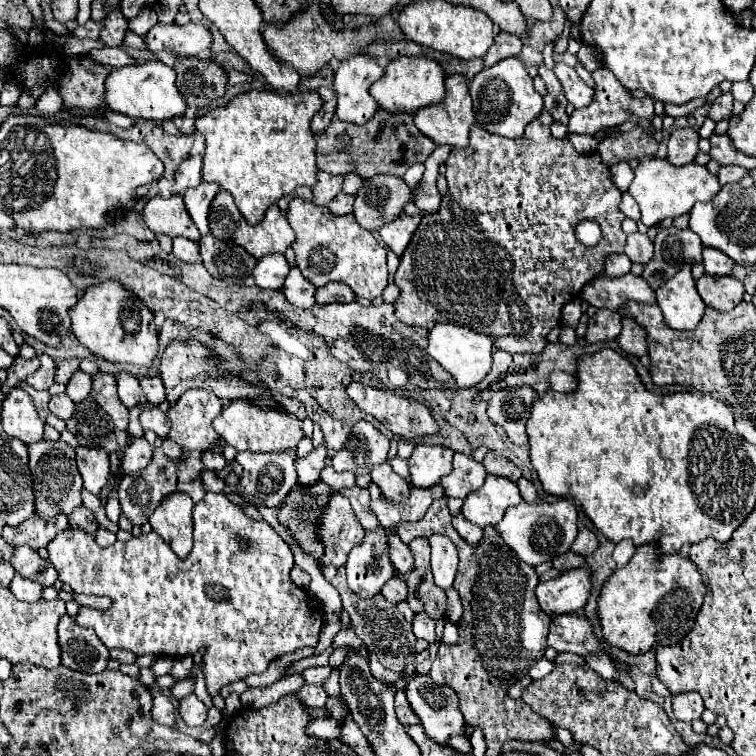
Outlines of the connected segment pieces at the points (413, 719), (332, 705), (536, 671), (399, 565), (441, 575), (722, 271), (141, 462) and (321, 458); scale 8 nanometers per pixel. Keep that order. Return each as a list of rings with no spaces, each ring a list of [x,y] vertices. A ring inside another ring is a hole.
[[[403,689],[395,693],[395,715],[397,715],[399,723],[401,723],[405,729],[419,723],[417,715],[413,715],[413,709],[409,707],[409,703],[407,703],[407,699],[405,699],[405,691],[403,691]]]
[[[328,697],[326,707],[329,709],[332,717],[339,722],[343,722],[350,713],[348,707],[340,697]]]
[[[543,657],[541,661],[537,661],[537,663],[529,669],[529,677],[531,677],[531,679],[541,679],[541,677],[545,677],[553,667],[555,667],[555,665]]]
[[[387,533],[389,559],[397,571],[413,571],[413,557],[409,547],[399,539],[397,533]]]
[[[431,535],[429,545],[431,545],[431,569],[435,583],[441,589],[447,589],[453,585],[457,573],[457,563],[459,563],[457,549],[453,541],[447,539],[445,535]]]
[[[705,247],[703,249],[703,267],[705,267],[707,275],[713,275],[713,277],[731,275],[733,265],[735,263],[725,253],[721,253],[721,251],[713,249],[713,247]]]
[[[145,437],[131,439],[131,443],[121,453],[121,469],[123,473],[135,473],[145,469],[151,463],[153,447],[147,443]]]
[[[315,447],[307,457],[297,459],[297,485],[305,487],[305,485],[313,485],[319,481],[319,473],[325,467],[325,457],[327,457],[327,449]]]

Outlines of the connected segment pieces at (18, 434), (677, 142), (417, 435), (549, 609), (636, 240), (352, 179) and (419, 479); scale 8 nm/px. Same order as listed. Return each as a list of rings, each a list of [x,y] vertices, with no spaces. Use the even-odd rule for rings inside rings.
[[[19,387],[11,389],[1,403],[1,425],[9,437],[21,439],[25,445],[43,439],[45,423],[39,419],[33,399]]]
[[[683,127],[683,129],[675,129],[669,137],[669,151],[667,151],[667,161],[671,165],[687,165],[695,159],[699,147],[697,147],[699,135],[695,129],[691,127]]]
[[[351,383],[347,387],[347,393],[361,411],[369,413],[385,429],[389,429],[395,435],[401,435],[403,439],[421,439],[425,435],[435,435],[439,431],[439,427],[437,427],[435,419],[431,417],[429,409],[425,405],[421,405],[419,401],[413,401],[413,399],[407,399],[407,397],[397,397],[389,391],[379,391],[379,389],[373,389],[373,387],[365,387],[361,383]]]
[[[587,567],[561,573],[559,577],[539,583],[535,589],[541,611],[549,615],[577,613],[585,607],[591,593],[591,571]]]
[[[631,233],[627,237],[627,245],[625,245],[625,255],[631,259],[631,263],[649,263],[649,259],[653,257],[653,243],[649,241],[647,235],[641,233]]]
[[[349,173],[349,175],[345,175],[345,181],[343,181],[343,189],[341,189],[341,191],[345,191],[345,193],[355,193],[355,191],[361,187],[361,183],[363,183],[363,179],[361,179],[359,175]]]
[[[419,443],[407,459],[413,487],[433,487],[443,475],[451,471],[453,451],[441,445]]]

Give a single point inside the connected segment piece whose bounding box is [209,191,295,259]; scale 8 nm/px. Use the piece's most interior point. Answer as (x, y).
(273, 235)

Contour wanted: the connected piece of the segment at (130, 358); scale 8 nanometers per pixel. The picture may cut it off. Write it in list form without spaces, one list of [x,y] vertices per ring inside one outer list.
[[[103,283],[97,287],[89,287],[83,293],[83,299],[69,311],[71,315],[71,331],[95,357],[101,357],[111,363],[133,363],[151,367],[157,355],[157,329],[153,323],[153,313],[141,303],[141,299],[133,299],[129,291],[125,291],[119,283]]]

